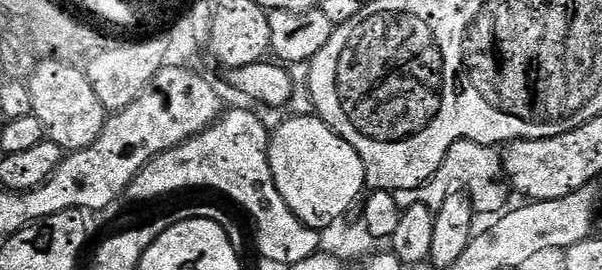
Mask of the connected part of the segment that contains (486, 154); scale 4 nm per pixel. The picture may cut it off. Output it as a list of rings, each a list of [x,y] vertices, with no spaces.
[[[460,138],[447,152],[443,164],[435,171],[433,177],[423,186],[418,186],[415,190],[406,190],[397,194],[397,202],[402,210],[411,208],[413,204],[423,204],[427,208],[438,210],[443,208],[443,200],[451,193],[467,188],[473,200],[474,211],[478,215],[493,214],[500,216],[505,213],[510,187],[505,179],[505,168],[503,165],[503,154],[496,146],[484,146],[471,140]]]

